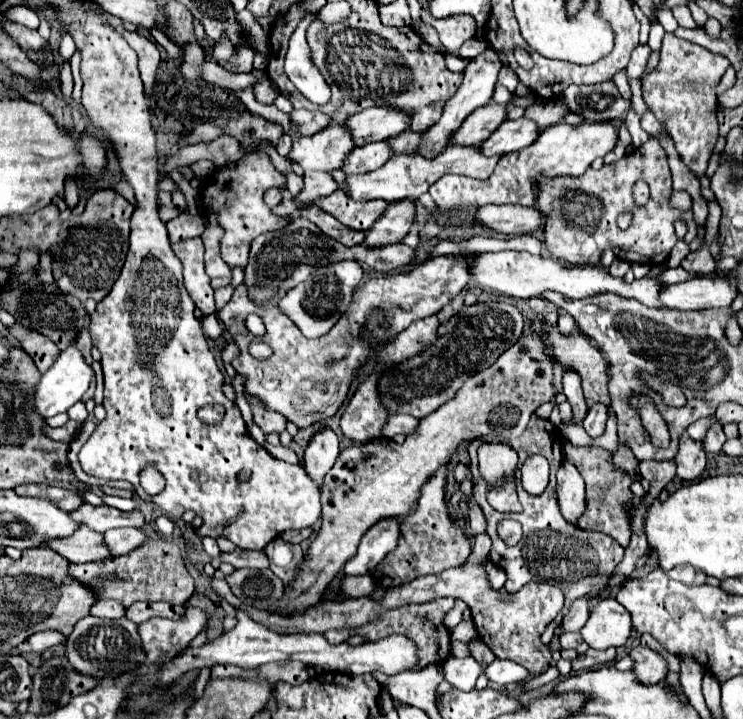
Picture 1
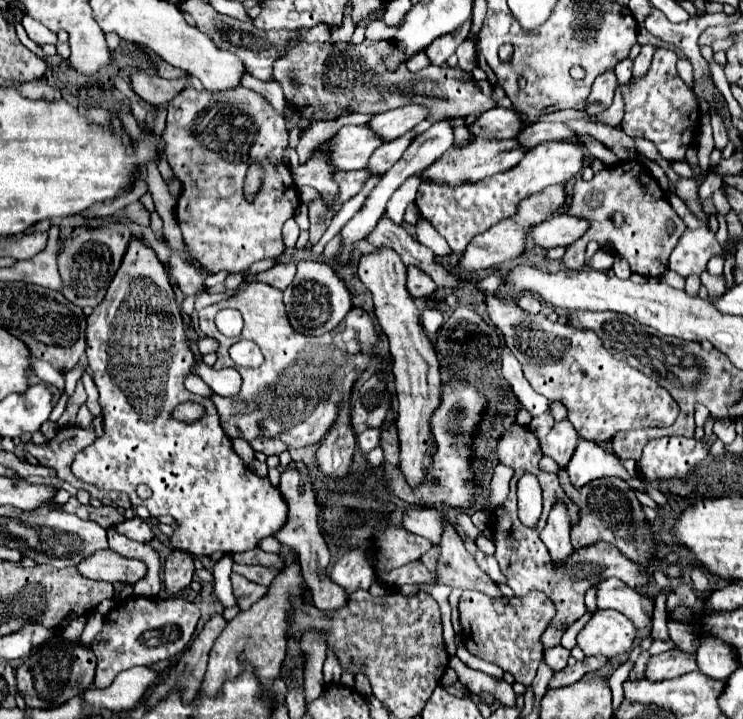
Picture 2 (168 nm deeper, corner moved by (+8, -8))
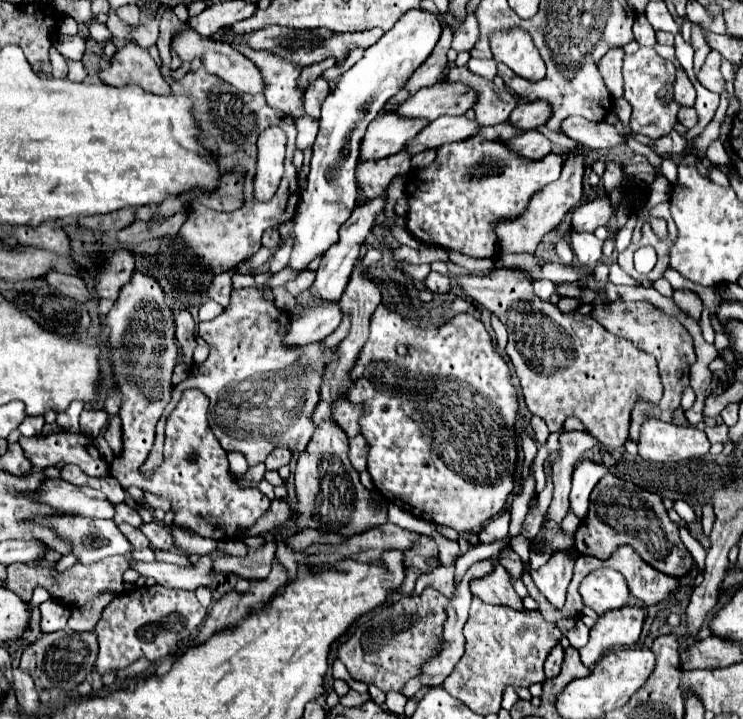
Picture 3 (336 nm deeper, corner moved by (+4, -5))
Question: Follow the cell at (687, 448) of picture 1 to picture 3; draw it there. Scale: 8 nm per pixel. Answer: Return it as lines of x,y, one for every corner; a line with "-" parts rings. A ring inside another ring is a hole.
646,419
640,427
638,453
646,461
678,463
690,457
700,457
710,451
710,441
704,431
694,427
676,427
660,419

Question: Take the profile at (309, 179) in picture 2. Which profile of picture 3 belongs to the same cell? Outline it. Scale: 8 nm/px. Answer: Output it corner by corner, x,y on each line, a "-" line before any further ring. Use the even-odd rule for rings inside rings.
430,13
408,17
408,21
404,17
388,33
384,33
384,45
380,39
369,47
364,51
364,57
352,65
334,87
330,87
322,103
322,119
310,161
308,189
302,193
294,215
294,243
286,265
288,269
308,269
310,261
322,257
334,243
338,243
338,231
356,207
358,185
354,179
354,167
358,165
362,135
366,133
368,123
384,109
386,101
402,89
406,79
432,53
440,33
440,23

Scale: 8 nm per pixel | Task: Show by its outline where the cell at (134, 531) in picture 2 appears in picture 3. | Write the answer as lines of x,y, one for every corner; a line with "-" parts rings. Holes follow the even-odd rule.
144,523
142,527
140,527
140,531
150,539
150,545
154,547
154,549
164,549
164,551
168,551
168,549
172,549
174,547
174,539
172,539
172,533
166,529
166,527
162,527
162,525
158,525
158,523

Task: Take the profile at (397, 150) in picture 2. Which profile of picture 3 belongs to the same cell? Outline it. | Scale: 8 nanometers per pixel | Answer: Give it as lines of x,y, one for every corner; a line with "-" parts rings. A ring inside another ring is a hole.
466,115
438,117
408,143
406,151
410,151
414,155
414,153
420,153
426,149
436,149
444,143
472,139
478,133
480,133
480,125
476,123
476,119
468,119

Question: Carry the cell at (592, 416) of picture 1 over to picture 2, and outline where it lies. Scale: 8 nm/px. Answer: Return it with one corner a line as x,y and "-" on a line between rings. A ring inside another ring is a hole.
582,436
578,438
578,446
576,446
566,470
568,470
574,486
584,486
584,484
592,482
594,478
618,476
618,478
624,478
632,488
644,490
642,478
630,478
614,454
606,452
598,442
590,442

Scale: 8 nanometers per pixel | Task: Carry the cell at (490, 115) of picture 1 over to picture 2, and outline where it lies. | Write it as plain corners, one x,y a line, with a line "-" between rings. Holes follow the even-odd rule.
490,108
484,114
480,114
470,126
466,126
470,136
476,138
496,138
496,140
508,140
514,138
520,128
520,116
514,110
506,108

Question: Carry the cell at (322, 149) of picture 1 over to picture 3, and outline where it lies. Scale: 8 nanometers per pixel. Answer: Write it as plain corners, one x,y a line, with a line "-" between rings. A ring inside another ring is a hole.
380,113
368,127
362,149
360,161
368,159
382,159
394,153
400,153
422,127
428,125
428,119
406,119
396,113

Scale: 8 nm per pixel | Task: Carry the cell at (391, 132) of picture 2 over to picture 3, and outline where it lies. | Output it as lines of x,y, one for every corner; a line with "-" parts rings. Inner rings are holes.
440,79
434,87
420,89
402,103
398,115
424,117
434,121
442,115
464,115
478,101
478,93
464,83
450,83

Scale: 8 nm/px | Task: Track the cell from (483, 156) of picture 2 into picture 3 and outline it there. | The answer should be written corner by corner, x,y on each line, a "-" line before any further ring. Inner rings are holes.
530,129
522,135
518,135
516,139
508,141
510,149
520,153
522,157
528,157
528,159
544,159
548,153
552,153
552,143
548,141
548,137
544,137
540,131
536,129

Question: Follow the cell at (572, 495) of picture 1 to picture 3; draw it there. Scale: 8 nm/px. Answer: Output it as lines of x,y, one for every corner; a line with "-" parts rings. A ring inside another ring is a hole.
566,551
566,553
552,555
544,567
532,573
536,587
542,591
542,595
550,601
552,607
564,605
566,589
572,579
572,567
574,567
574,561
568,557
568,551

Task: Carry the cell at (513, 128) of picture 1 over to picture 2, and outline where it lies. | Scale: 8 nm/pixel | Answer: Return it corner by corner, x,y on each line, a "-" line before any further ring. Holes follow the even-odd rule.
536,122
530,126
524,126
518,136
516,142
524,148
534,148
546,140
572,140
574,132
568,130
562,122

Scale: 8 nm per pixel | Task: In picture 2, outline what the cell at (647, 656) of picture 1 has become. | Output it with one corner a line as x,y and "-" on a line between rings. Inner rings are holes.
672,650
672,652
662,652
658,656
652,656
648,660
644,676
650,682
662,682
694,670
696,670
696,658
692,654

